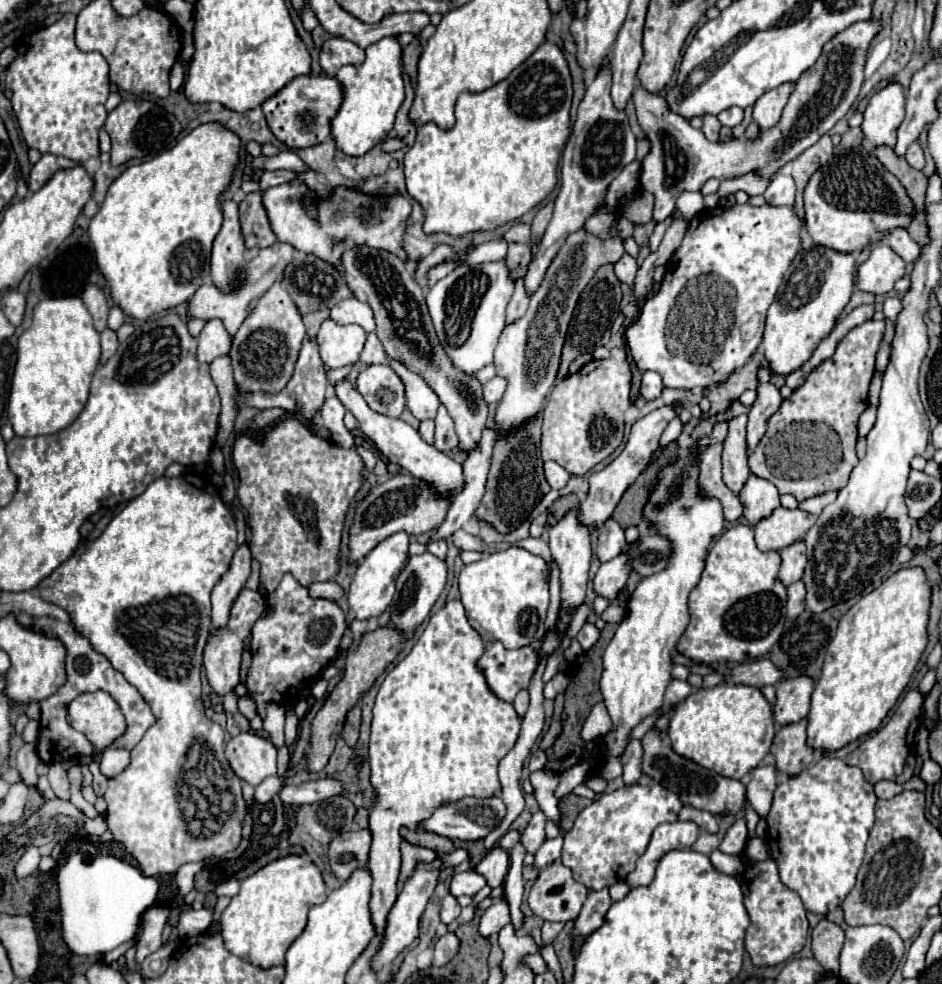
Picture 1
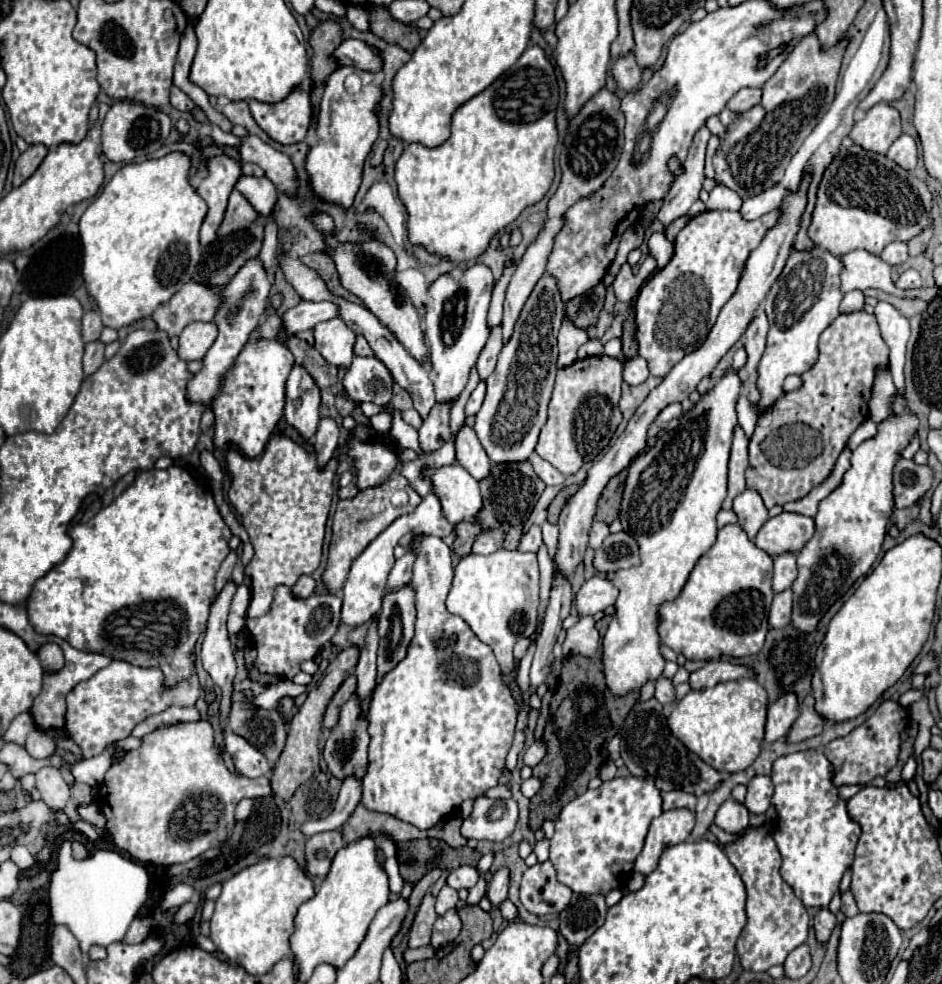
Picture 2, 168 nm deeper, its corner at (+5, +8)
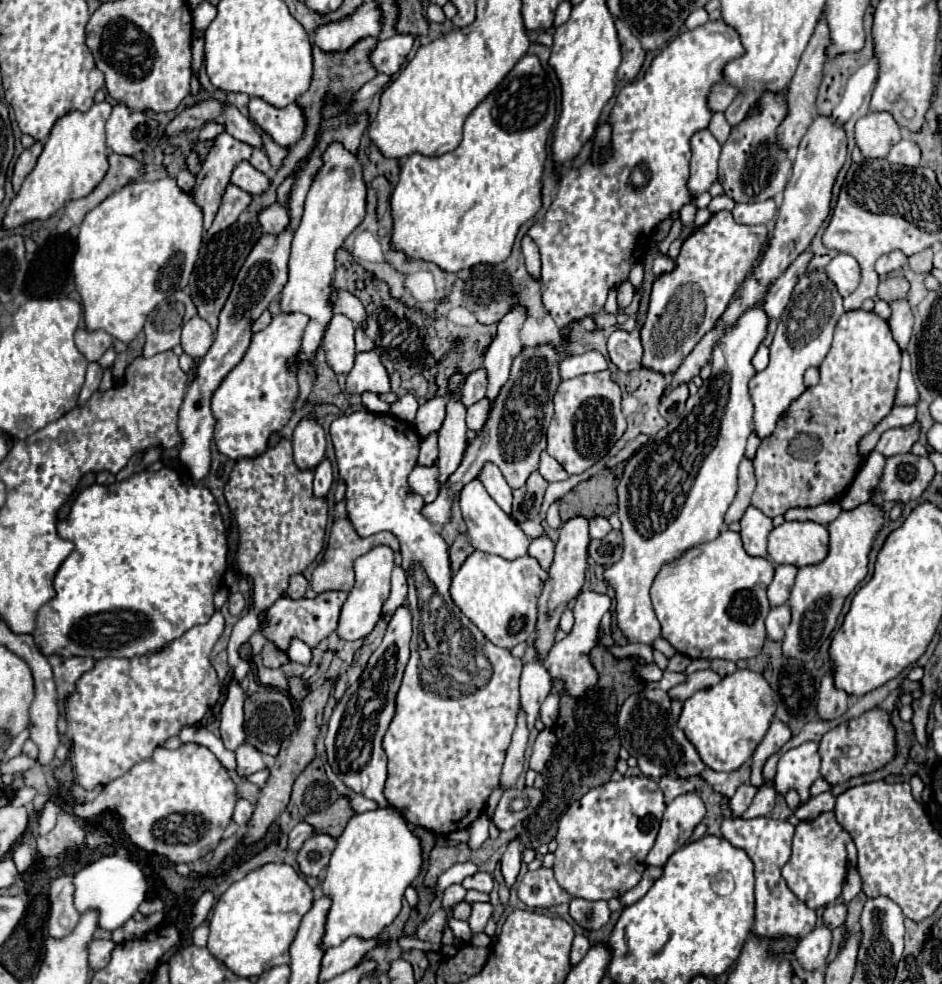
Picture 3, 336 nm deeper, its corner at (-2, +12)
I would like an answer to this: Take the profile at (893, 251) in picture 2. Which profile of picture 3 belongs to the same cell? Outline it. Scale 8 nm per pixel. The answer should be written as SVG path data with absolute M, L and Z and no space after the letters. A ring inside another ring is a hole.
M888 253L888 255L882 255L878 261L876 261L876 273L882 277L882 275L888 275L892 271L898 271L902 269L904 265L908 263L908 257L904 253Z

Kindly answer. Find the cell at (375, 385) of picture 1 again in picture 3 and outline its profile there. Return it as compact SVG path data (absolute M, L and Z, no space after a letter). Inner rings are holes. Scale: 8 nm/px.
M376 351L356 353L354 369L346 377L346 391L348 393L388 393L390 391L390 379L388 373L378 357Z

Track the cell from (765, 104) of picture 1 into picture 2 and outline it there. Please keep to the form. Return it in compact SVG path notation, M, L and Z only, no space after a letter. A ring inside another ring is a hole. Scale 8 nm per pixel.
M741 89L741 91L727 103L727 107L729 107L731 111L743 113L743 111L759 105L759 103L761 103L761 95L763 95L761 89Z

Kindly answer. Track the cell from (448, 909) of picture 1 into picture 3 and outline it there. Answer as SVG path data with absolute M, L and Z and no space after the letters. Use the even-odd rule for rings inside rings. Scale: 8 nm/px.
M450 885L444 891L444 895L442 895L442 907L444 909L450 909L450 907L458 905L464 899L464 895L466 895L466 889L462 885Z

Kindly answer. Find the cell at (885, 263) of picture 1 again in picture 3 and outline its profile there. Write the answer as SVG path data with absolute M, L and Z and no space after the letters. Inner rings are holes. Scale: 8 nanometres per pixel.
M840 253L838 257L834 257L824 271L828 279L836 285L840 297L848 297L858 287L860 269L854 257L850 257L848 253Z

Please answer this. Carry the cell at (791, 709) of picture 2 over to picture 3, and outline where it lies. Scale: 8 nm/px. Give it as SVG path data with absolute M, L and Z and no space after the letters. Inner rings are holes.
M772 721L768 733L764 735L764 739L760 741L760 745L756 747L754 755L752 755L752 765L750 765L750 783L760 787L764 783L762 779L762 769L764 763L770 755L778 753L782 749L782 745L792 737L790 729L786 729L786 725L782 725L780 721Z

